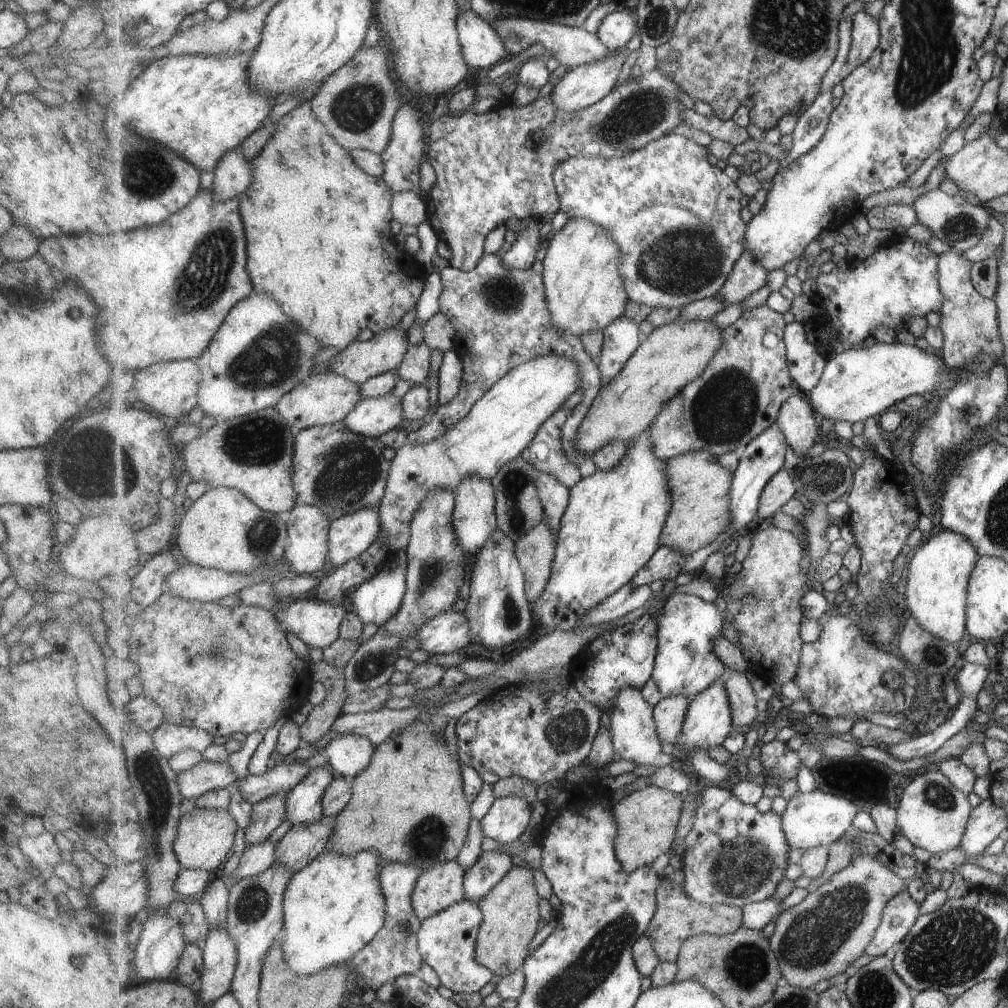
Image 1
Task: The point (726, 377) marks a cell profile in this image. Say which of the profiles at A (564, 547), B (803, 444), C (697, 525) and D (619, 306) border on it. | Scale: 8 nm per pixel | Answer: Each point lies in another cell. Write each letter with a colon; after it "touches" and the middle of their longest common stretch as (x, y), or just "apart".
A: touches (655, 447)
B: touches (781, 407)
C: touches (695, 450)
D: apart

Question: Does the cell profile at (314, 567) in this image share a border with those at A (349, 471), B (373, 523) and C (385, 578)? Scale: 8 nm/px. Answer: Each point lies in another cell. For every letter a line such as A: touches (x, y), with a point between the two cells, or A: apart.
A: touches (319, 508)
B: touches (329, 543)
C: apart

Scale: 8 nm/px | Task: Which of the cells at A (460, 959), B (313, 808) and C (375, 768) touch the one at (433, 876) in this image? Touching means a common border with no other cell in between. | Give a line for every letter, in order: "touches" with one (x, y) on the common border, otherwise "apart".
A: touches (443, 910)
B: apart
C: touches (439, 863)

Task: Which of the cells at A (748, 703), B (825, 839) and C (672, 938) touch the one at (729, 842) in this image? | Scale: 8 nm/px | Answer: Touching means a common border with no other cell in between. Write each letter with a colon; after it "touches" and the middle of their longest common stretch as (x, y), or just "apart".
A: apart
B: touches (785, 832)
C: touches (708, 902)

